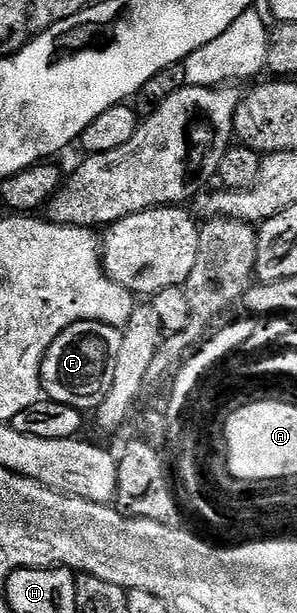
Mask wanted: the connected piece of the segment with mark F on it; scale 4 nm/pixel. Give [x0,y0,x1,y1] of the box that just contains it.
[43,321,123,409]

